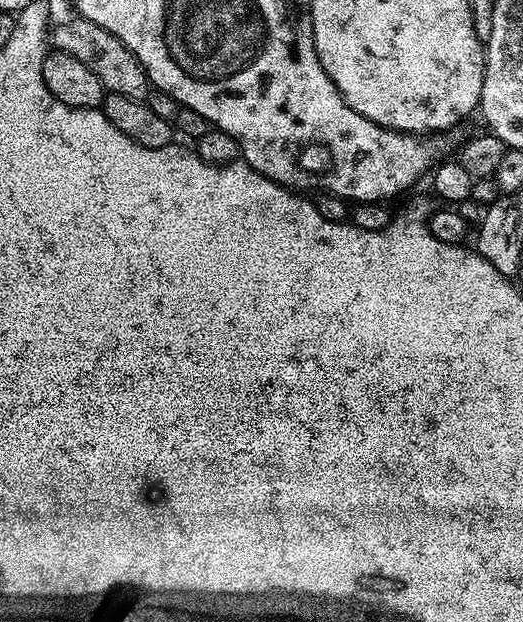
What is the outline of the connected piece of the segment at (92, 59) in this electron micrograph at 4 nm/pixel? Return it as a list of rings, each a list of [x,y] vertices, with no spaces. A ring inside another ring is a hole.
[[[82,17],[74,18],[67,19],[64,23],[56,22],[50,28],[50,46],[56,51],[69,53],[69,57],[77,57],[77,61],[83,62],[88,69],[93,69],[93,73],[97,73],[97,77],[103,82],[104,92],[146,100],[149,90],[147,74],[135,54],[101,25],[93,25],[93,21]]]

